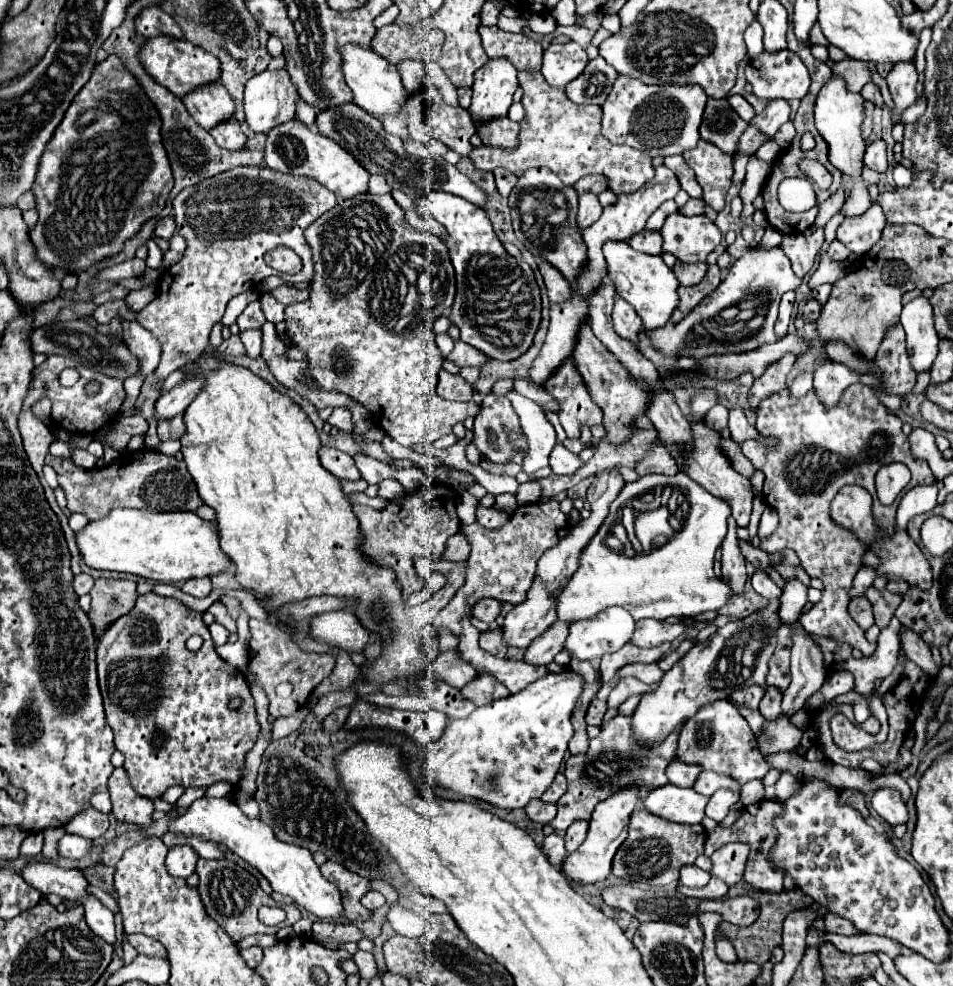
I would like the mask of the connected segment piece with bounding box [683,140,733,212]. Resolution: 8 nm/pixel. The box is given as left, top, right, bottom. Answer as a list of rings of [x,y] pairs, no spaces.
[[[699,140],[697,148],[687,150],[683,158],[689,164],[689,168],[695,172],[695,178],[703,188],[705,202],[713,210],[721,212],[725,206],[725,194],[733,176],[731,154],[725,154],[717,146],[705,140]]]

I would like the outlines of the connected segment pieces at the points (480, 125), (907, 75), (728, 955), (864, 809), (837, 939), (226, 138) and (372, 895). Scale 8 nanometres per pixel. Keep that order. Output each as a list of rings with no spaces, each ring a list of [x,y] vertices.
[[[493,118],[493,122],[475,122],[477,134],[485,144],[513,148],[517,144],[519,124],[509,118]]]
[[[897,62],[897,66],[891,66],[885,80],[895,102],[895,114],[891,114],[891,122],[895,124],[901,122],[901,112],[917,100],[917,70],[911,62]]]
[[[719,936],[719,938],[715,938],[715,942],[717,942],[717,956],[719,956],[721,960],[725,960],[725,962],[735,962],[735,960],[737,960],[735,950],[733,950],[733,946],[731,946],[729,940],[725,942],[725,940]]]
[[[845,788],[845,790],[841,790],[841,800],[843,800],[843,804],[853,806],[853,808],[855,808],[865,820],[870,817],[870,812],[865,802],[865,794],[863,794],[863,792],[859,792],[859,790],[851,790],[851,788]]]
[[[827,934],[827,942],[833,942],[839,950],[849,954],[861,954],[861,952],[885,952],[891,958],[903,952],[903,946],[889,938],[871,936],[871,934],[853,934],[853,936],[841,936],[841,934]]]
[[[231,118],[229,122],[219,122],[217,126],[213,126],[213,130],[209,130],[209,134],[215,138],[215,142],[223,148],[229,150],[237,150],[245,146],[245,134],[239,128],[239,122],[235,118]]]
[[[369,890],[369,892],[367,892],[365,896],[363,896],[361,904],[363,904],[365,908],[369,908],[369,910],[377,910],[377,908],[381,908],[381,906],[385,904],[385,896],[383,896],[381,892],[375,892],[375,890]]]

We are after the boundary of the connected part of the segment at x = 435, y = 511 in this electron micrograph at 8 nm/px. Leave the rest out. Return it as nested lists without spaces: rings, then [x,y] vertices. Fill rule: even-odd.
[[[435,484],[435,490],[403,490],[403,494],[397,498],[387,500],[381,510],[353,504],[353,514],[359,518],[359,530],[363,536],[359,546],[361,554],[365,554],[365,558],[369,558],[373,564],[391,568],[395,572],[395,582],[401,588],[403,600],[407,600],[413,592],[423,590],[423,578],[419,578],[413,558],[425,556],[433,562],[441,562],[449,536],[453,536],[461,526],[455,512],[455,492],[449,484]]]

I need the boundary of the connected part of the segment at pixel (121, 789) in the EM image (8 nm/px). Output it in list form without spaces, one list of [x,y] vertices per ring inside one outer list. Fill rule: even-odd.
[[[123,768],[113,770],[109,778],[109,794],[113,802],[113,816],[119,822],[135,824],[139,828],[149,828],[153,824],[153,802],[131,790]]]

